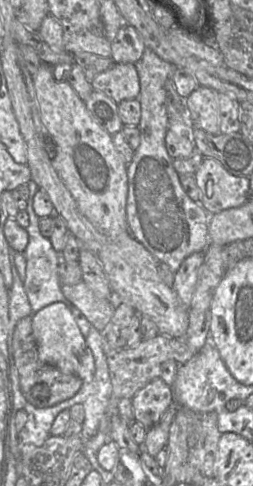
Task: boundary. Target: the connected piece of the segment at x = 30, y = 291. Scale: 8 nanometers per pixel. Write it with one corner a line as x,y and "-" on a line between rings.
31,198
29,199
28,206
24,211
29,215
29,225
27,226
27,232
29,234
29,242
26,249
22,252
26,259
26,271
25,279
23,281
26,294
28,296
31,309
33,313
38,312
42,308
51,305
53,303
63,302
67,304
72,310
75,318
80,324
82,333
87,333
90,329
95,329
90,322
80,313
78,309
70,305
66,297
62,293
62,284
59,279
59,268
63,263
63,260
58,265
58,252
52,247
50,238
44,237
39,229
39,219
31,204

